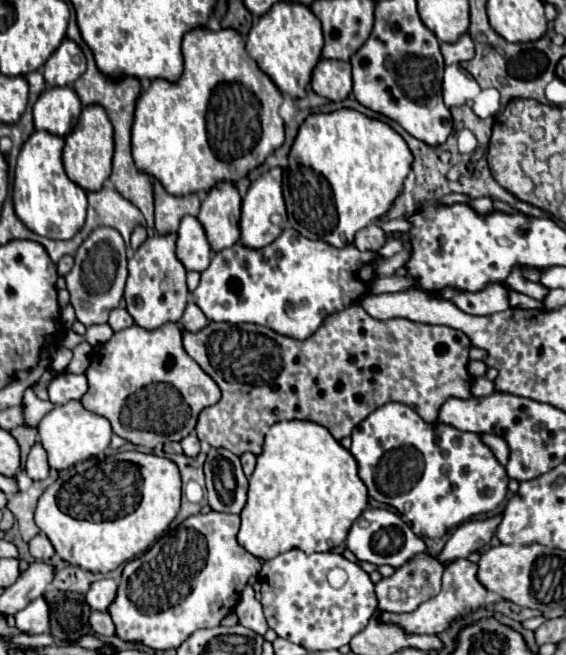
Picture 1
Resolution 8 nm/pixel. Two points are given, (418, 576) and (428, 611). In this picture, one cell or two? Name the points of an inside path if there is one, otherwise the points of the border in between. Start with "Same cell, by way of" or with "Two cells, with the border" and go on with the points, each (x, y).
Two cells, with the border (378, 611), (412, 612), (415, 611), (415, 608), (419, 607), (419, 604), (437, 596), (441, 591), (444, 565)

